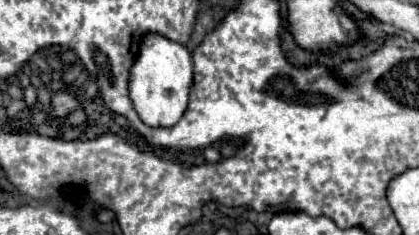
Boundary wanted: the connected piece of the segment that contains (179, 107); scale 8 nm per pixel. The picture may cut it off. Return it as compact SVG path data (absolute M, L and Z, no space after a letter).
M147 33L135 63L129 69L129 93L135 111L149 127L171 127L187 109L189 87L193 79L193 61L189 51L163 35Z

